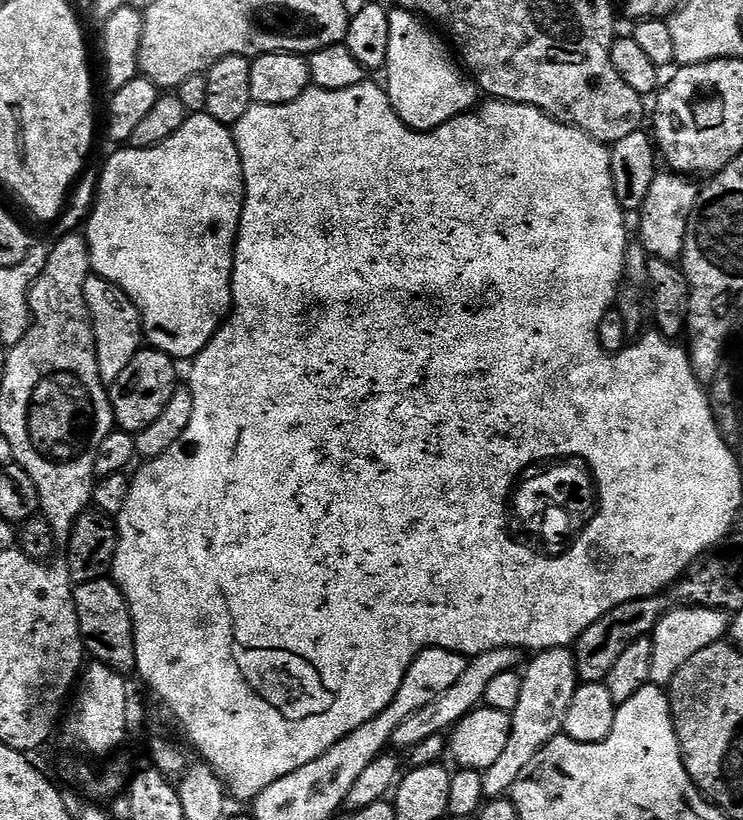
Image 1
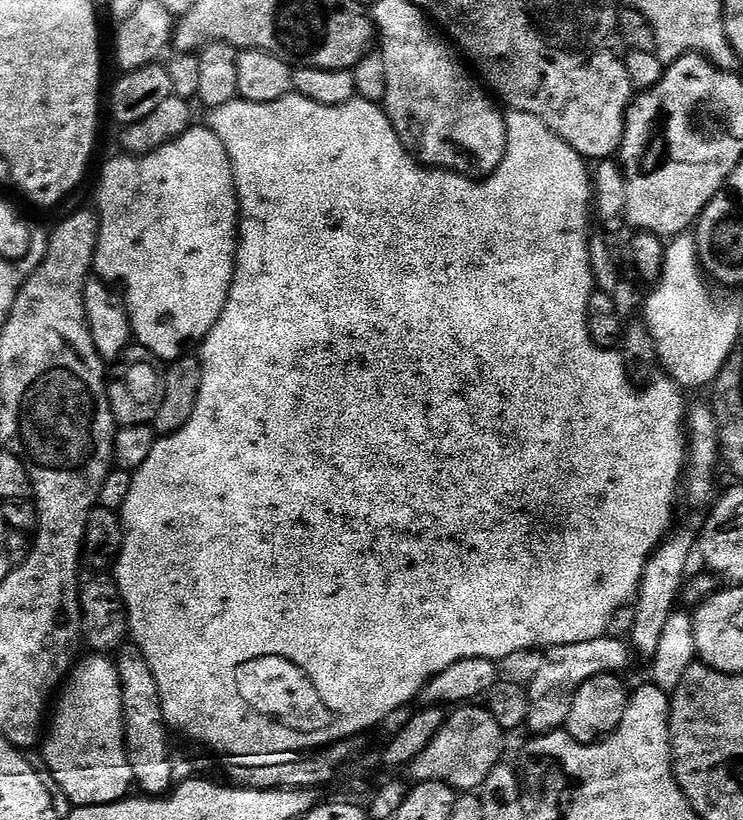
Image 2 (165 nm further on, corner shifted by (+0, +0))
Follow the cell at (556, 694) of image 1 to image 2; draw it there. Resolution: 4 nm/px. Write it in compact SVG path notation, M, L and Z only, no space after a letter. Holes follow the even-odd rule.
M605 634L598 638L590 638L590 642L574 642L573 644L553 644L540 660L532 681L527 681L528 690L528 722L527 727L536 734L554 732L563 729L568 723L570 706L574 702L574 694L592 676L601 674L624 674L634 661L634 652L627 639L619 640L613 634Z

